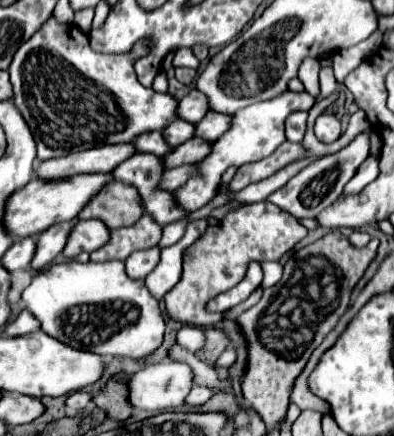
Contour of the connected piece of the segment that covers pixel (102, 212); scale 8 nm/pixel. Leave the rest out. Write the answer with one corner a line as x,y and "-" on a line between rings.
111,179
77,215
77,219
99,219
109,229
127,227
139,219
143,207
135,187

